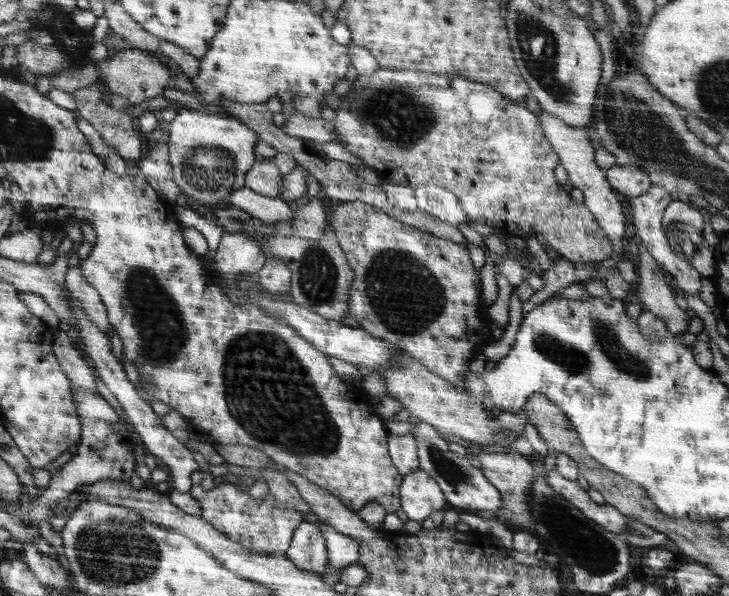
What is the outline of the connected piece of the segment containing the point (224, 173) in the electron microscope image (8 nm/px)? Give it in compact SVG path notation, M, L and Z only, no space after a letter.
M181 109L168 124L169 161L173 181L182 193L200 204L213 207L229 201L230 194L245 186L245 177L255 164L256 131L232 114L212 114L206 110Z

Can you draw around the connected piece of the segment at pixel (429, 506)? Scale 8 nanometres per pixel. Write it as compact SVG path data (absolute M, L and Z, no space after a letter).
M418 468L405 476L401 488L401 509L409 520L423 521L432 512L443 510L447 500L439 484Z

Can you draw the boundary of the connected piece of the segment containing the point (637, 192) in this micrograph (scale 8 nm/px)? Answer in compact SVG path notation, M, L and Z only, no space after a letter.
M637 164L614 165L607 172L607 179L618 194L628 198L644 195L651 188L651 178Z

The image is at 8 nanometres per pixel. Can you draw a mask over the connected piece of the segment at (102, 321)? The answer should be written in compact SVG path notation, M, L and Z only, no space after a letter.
M81 265L72 266L67 270L65 284L74 295L84 312L90 317L90 320L96 324L100 332L103 332L108 340L107 335L110 329L107 317L107 308L102 304L101 296L98 291L83 277Z

